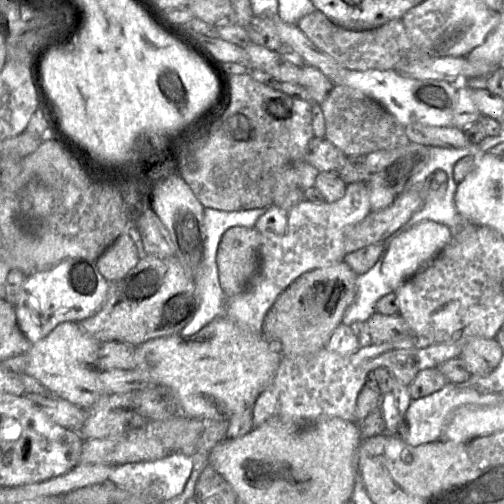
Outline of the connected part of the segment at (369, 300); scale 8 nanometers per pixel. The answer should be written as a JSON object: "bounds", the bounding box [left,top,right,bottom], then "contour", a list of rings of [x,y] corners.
{"bounds":[342,251,393,326],"contour":[[[385,251],[372,267],[356,279],[356,298],[345,311],[342,322],[350,326],[354,322],[367,322],[375,313],[375,305],[379,298],[393,292],[384,282],[381,275],[381,264]]]}

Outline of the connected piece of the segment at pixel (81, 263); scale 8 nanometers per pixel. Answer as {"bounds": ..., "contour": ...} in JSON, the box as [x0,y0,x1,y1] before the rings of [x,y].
{"bounds":[14,258,108,344],"contour":[[[67,258],[49,270],[27,275],[14,305],[18,326],[33,344],[62,322],[79,323],[95,314],[103,305],[107,291],[108,282],[95,261]]]}

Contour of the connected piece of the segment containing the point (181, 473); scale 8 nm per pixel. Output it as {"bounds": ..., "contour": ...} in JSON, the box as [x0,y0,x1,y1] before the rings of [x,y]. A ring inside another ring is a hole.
{"bounds":[107,453,194,500],"contour":[[[172,453],[159,459],[115,465],[107,480],[124,490],[145,492],[153,497],[171,500],[183,492],[192,474],[193,467],[194,459],[192,456]]]}

